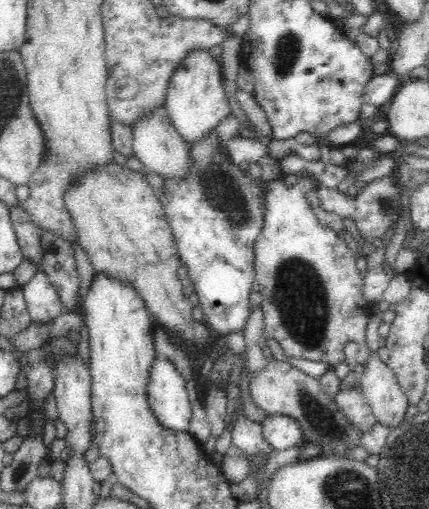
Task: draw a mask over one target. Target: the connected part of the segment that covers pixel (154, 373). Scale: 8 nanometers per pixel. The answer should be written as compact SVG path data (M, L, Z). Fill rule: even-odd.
M155 358L150 367L148 404L158 422L172 431L189 429L192 409L185 379L170 360Z

